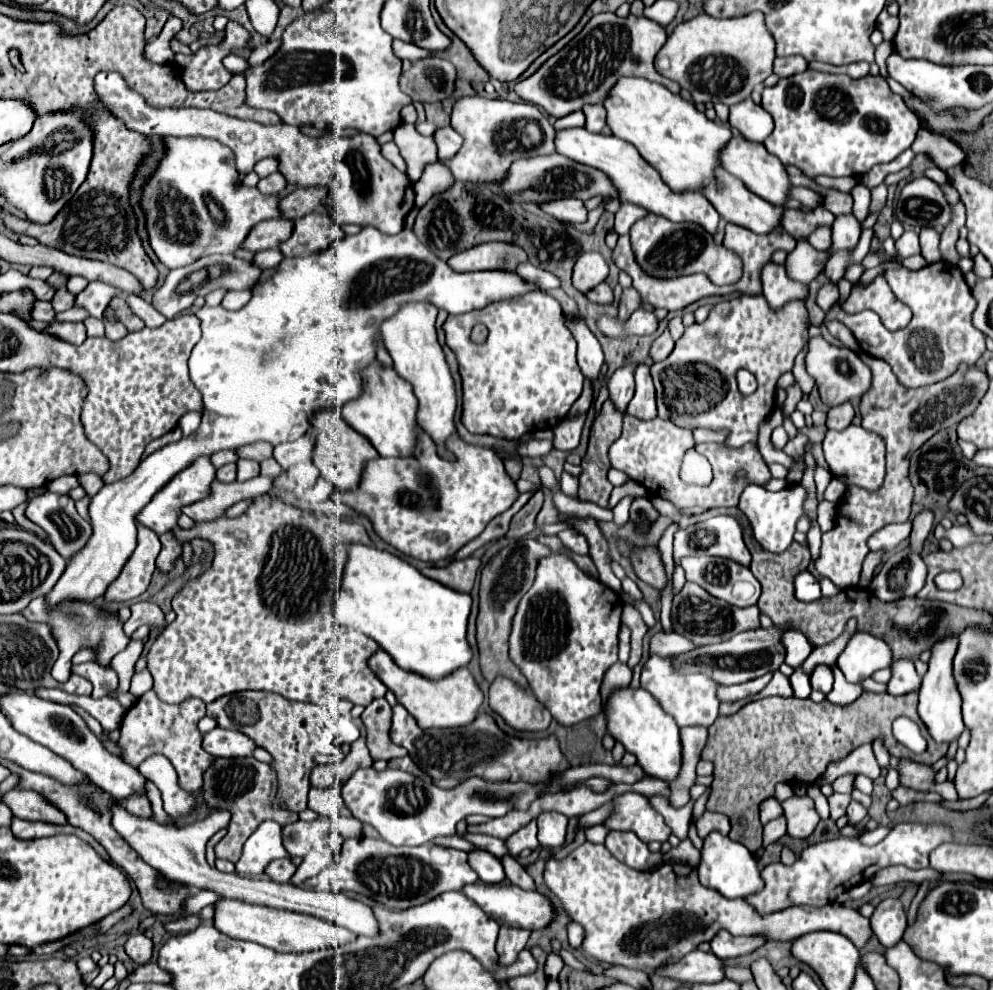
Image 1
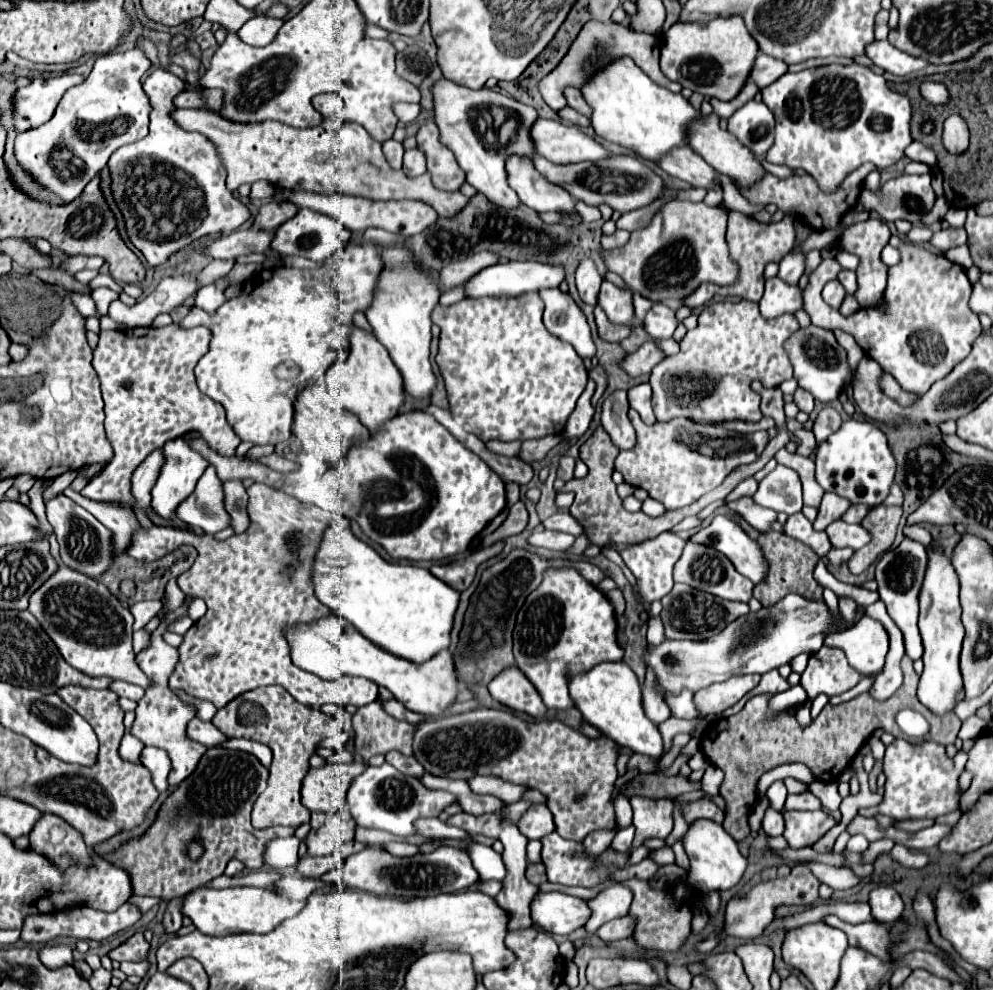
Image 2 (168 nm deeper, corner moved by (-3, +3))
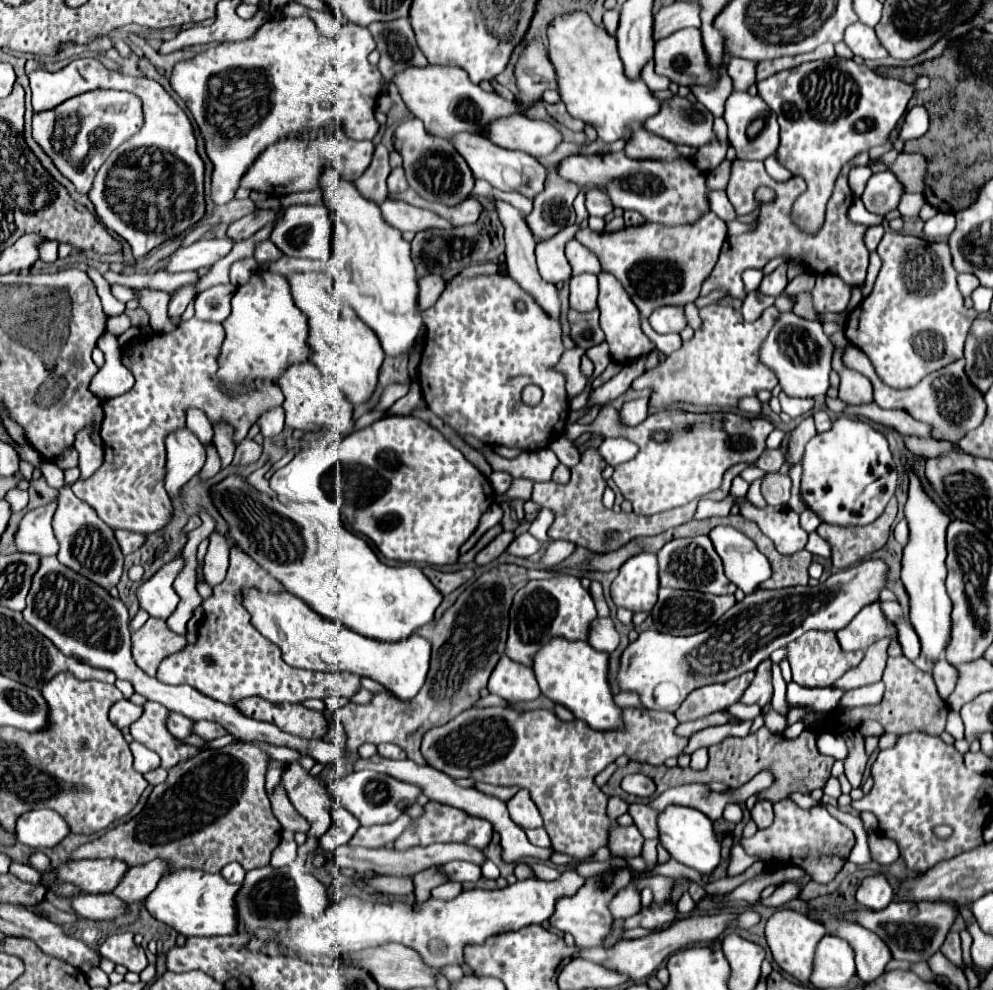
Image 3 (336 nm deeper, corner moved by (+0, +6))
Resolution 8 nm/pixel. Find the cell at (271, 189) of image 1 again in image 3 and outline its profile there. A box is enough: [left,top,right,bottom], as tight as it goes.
[380,198,452,232]

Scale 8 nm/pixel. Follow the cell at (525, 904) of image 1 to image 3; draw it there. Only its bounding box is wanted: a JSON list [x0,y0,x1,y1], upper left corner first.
[550,866,632,948]

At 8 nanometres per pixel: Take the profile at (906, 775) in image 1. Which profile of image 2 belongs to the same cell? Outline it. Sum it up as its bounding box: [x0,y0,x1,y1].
[859,739,961,819]

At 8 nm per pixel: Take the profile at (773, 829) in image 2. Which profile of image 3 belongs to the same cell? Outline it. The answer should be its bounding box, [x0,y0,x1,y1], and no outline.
[752,800,774,828]

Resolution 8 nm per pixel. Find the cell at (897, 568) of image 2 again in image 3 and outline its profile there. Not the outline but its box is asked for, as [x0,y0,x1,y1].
[896,616,920,660]

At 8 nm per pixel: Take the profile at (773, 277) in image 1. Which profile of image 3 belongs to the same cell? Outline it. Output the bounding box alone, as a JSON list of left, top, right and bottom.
[742,290,774,322]

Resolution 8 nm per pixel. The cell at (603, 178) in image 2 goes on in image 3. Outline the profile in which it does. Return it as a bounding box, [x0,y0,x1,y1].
[556,152,708,226]

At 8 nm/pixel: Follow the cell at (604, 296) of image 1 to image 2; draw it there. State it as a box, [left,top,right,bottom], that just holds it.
[597,281,633,327]

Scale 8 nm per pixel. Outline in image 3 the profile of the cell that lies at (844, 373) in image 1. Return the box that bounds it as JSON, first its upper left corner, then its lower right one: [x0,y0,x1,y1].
[760,312,834,398]

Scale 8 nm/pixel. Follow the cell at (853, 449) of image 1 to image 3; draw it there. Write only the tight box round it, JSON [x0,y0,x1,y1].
[802,416,898,526]

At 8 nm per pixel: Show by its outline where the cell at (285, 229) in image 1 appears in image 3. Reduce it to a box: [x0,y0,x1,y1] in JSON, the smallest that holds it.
[166,238,234,272]

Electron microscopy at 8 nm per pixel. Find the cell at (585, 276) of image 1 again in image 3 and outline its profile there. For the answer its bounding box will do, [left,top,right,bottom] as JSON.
[570,274,598,312]

